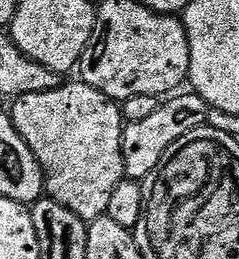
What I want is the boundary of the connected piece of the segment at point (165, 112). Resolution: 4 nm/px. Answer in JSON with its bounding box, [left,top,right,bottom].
[121,94,210,181]

